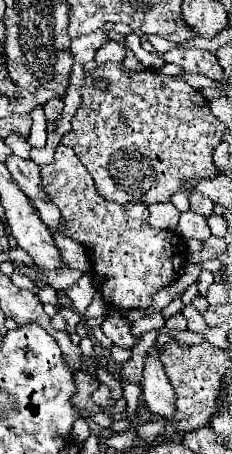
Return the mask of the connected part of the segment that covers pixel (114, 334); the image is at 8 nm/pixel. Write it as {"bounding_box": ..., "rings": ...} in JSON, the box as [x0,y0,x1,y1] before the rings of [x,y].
{"bounding_box":[101,319,139,349],"rings":[[[123,319],[123,321],[103,321],[101,329],[115,345],[121,345],[121,347],[133,349],[139,341],[139,337],[131,335],[131,323],[127,319]]]}

